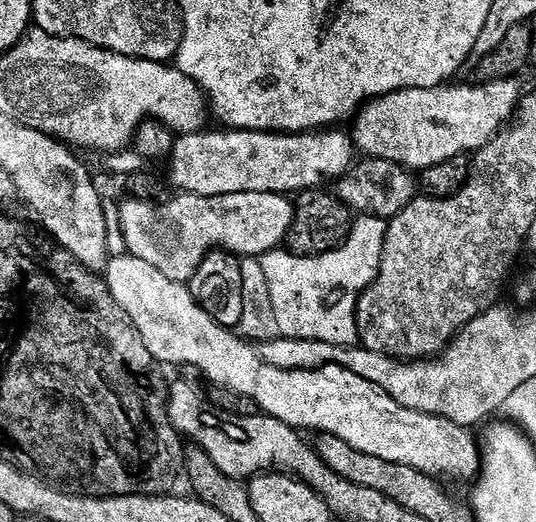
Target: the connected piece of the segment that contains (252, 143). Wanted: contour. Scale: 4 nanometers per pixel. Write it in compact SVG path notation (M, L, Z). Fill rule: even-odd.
M202 129L193 131L189 135L180 136L174 142L173 152L169 155L167 166L169 166L168 182L177 186L178 192L186 195L202 195L203 197L223 197L227 193L275 193L276 195L292 196L294 193L302 191L311 191L314 189L324 188L326 185L336 184L338 179L343 178L353 166L355 162L355 148L352 138L348 134L345 135L341 129L325 129L320 133L274 133L271 131L242 131L240 129L217 129L221 131L209 131L210 129Z

